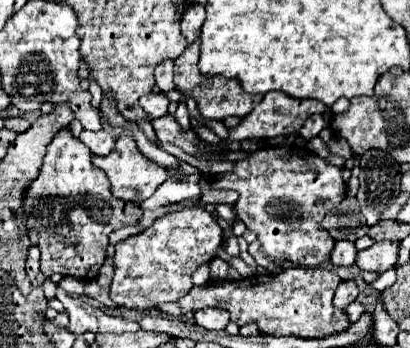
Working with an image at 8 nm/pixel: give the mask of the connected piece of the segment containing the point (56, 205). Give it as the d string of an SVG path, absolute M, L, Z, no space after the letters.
M68 126L52 138L38 178L24 190L24 212L26 228L36 230L40 236L40 270L44 276L60 272L86 280L96 278L104 264L110 232L134 224L142 214L138 204L132 206L130 202L112 198L108 178L92 164L92 152L88 152L88 146L84 146Z

